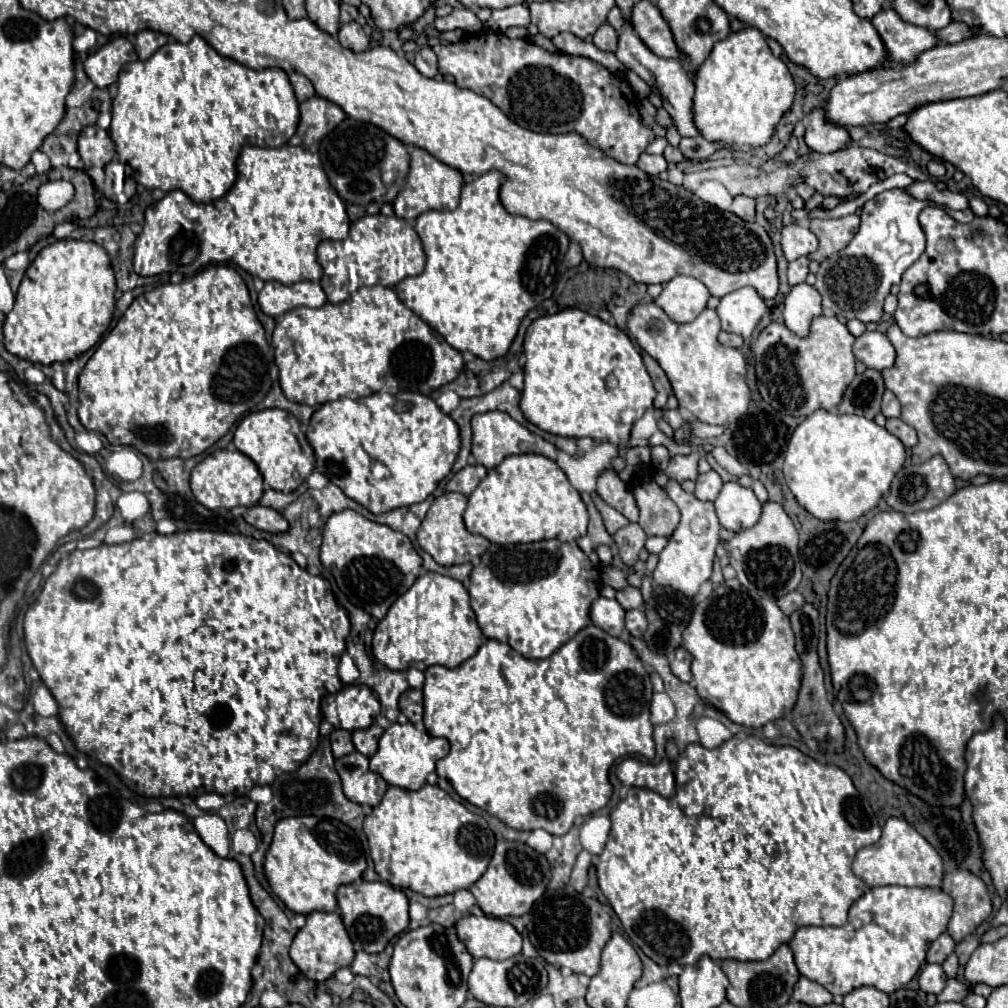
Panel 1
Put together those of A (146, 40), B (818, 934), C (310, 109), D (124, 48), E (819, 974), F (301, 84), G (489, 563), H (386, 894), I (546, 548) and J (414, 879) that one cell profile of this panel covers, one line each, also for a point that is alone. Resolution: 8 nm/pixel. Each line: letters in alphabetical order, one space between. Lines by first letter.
A
B E
C
D
F
G I
H
J

